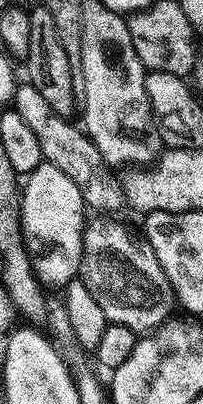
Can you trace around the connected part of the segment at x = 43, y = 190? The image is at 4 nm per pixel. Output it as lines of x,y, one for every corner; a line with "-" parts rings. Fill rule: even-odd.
46,162
37,170
26,173
21,188
19,217
23,227
23,241
31,256
35,277
44,289
66,289
70,280
76,279
83,257
83,230
85,227
85,192
69,178
69,174
57,170
57,166

